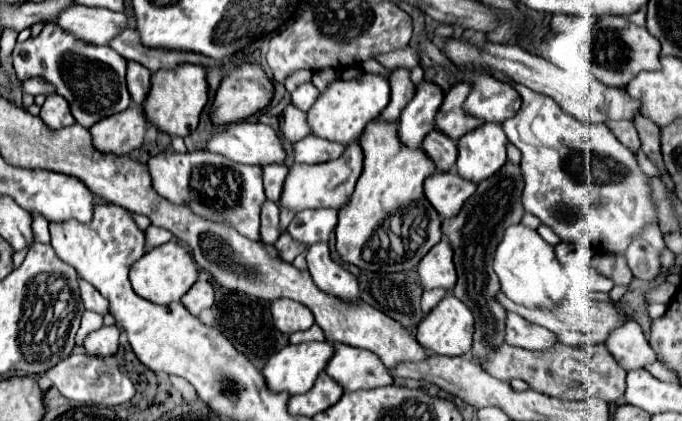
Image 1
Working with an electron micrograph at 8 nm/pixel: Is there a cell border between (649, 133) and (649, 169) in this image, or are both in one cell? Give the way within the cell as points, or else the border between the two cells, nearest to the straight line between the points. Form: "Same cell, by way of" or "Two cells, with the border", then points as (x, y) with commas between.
Two cells, with the border (640, 149), (648, 156), (648, 159), (651, 159), (656, 164), (656, 167), (658, 167), (658, 169), (660, 169), (660, 171), (662, 171), (663, 174)

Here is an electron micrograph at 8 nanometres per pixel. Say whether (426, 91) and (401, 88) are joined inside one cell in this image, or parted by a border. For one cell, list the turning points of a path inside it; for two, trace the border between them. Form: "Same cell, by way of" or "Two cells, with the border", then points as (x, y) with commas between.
Two cells, with the border (398, 121), (401, 112), (403, 111), (403, 108), (405, 108), (405, 106), (407, 106), (407, 104), (413, 99), (413, 96), (415, 95), (416, 85)

